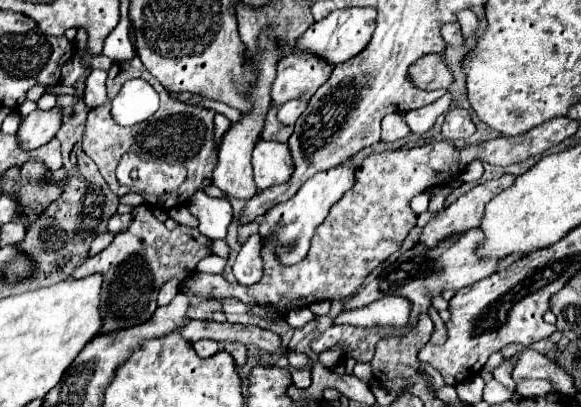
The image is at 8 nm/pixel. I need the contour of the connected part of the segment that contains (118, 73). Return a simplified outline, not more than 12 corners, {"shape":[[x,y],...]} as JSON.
{"shape":[[138,56],[112,64],[106,80],[108,98],[114,98],[132,78],[150,80]]}

